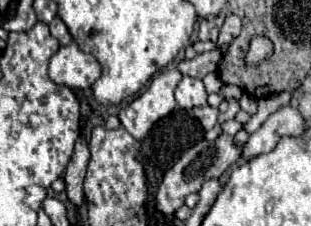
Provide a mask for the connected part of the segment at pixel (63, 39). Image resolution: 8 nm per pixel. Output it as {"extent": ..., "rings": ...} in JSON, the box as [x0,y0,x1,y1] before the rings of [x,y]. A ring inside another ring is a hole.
{"extent":[49,18,73,46],"rings":[[[55,18],[55,20],[49,24],[49,28],[51,28],[51,34],[59,40],[59,44],[61,44],[61,46],[67,46],[67,44],[71,44],[71,42],[73,42],[73,38],[71,38],[71,34],[69,34],[67,26],[65,26],[59,18]]]}

